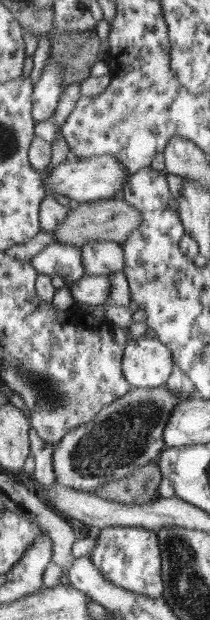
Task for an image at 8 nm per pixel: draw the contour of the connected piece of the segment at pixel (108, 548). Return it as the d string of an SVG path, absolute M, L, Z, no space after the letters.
M111 527L97 530L98 540L89 553L94 567L109 583L130 593L161 599L164 593L160 540L154 530L142 527Z

